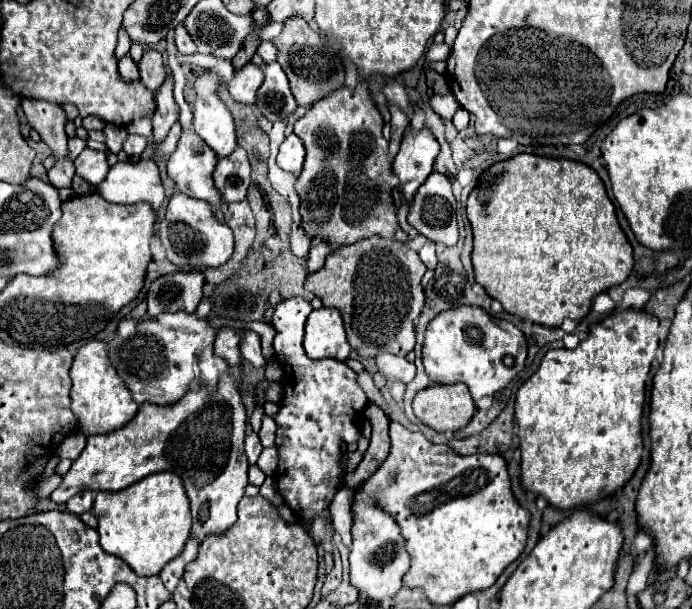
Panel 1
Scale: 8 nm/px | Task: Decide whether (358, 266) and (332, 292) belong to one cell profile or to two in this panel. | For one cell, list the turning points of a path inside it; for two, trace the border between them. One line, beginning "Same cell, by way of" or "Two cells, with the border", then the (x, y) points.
Same cell, by way of (355, 292)

